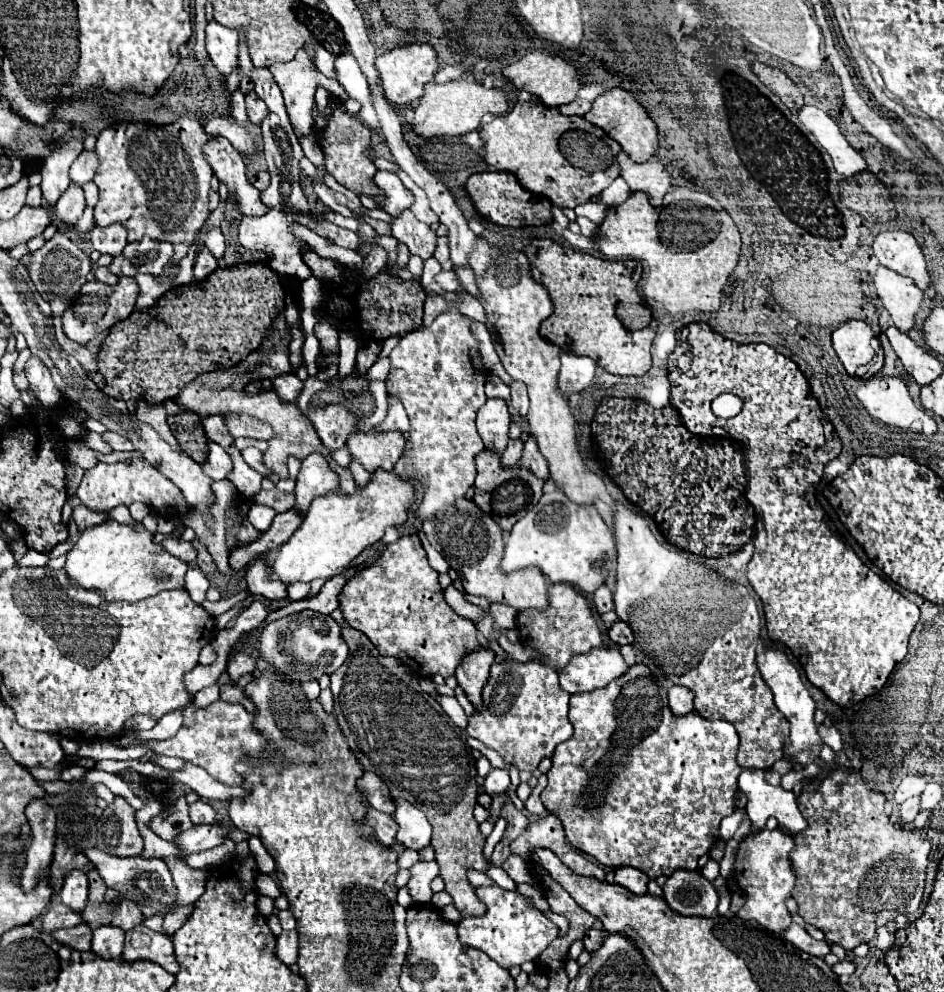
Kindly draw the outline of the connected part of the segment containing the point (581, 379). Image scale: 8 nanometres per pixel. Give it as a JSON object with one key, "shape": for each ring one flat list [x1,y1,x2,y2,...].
{"shape":[[561,353,561,371,559,371,559,393,569,399,573,393,583,393,595,377,595,363,589,357,577,357]]}

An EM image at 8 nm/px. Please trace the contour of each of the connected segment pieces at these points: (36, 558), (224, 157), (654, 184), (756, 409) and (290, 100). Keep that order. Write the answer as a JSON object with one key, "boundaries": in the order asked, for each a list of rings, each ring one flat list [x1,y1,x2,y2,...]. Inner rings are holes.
{"boundaries":[[[27,549,27,553,17,561,17,567,43,567,47,563,45,554]],[[209,139,205,155,215,171,215,177,227,185,233,203,241,215,265,215,269,211,263,205,259,191,249,183,245,175,245,163,239,151,227,139]],[[621,151,617,155,617,163,621,167,621,177,627,181,631,191,643,191,649,197,653,207,661,207,663,195,671,189,671,177,659,161,631,163,631,159]],[[691,323,691,325,687,325,687,327,681,327,681,329,677,329,677,347,675,347,675,351,673,351,673,353,671,353,671,355,669,355,669,375,667,375,667,377,669,377,669,383,671,383,671,407,675,407,675,409,677,409,677,411,679,411,679,415,681,415,681,419,683,419,683,423,685,423,685,427,687,427,687,429,689,429,689,431,691,431,691,433,693,433,693,435,701,435,701,437,711,437,711,435,717,435,717,433,719,433,719,435,725,435,725,437,729,437,729,439,737,439,737,441,739,441,739,443,741,443,741,447,743,447,743,451,745,451,745,461,747,461,747,481,749,481,749,483,747,483,747,493,745,493,745,495,747,495,747,499,749,499,749,503,751,503,751,505,753,505,753,509,755,509,755,511,757,511,757,525,755,525,755,537,753,537,753,543,755,543,755,553,753,553,753,559,751,559,751,563,749,563,749,569,747,569,747,579,749,579,749,583,751,583,751,587,753,587,753,591,755,591,755,593,757,593,757,595,759,595,759,599,761,599,761,601,763,601,763,609,765,609,765,619,767,619,767,631,769,631,769,639,771,639,771,641,775,641,775,643,781,643,781,645,785,645,785,647,789,647,789,649,791,649,791,651,793,651,793,655,795,655,795,657,797,657,797,659,803,659,803,667,805,667,805,671,807,671,807,679,809,679,809,681,811,681,811,683,813,683,813,685,815,685,815,687,819,687,819,689,821,689,821,691,823,691,823,693,825,693,825,695,827,695,827,697,829,697,829,699,831,699,831,701,833,701,833,703,837,703,837,705,841,705,841,707,845,707,845,705,849,705,849,703,859,703,859,701,861,701,861,699,865,699,865,697,869,697,869,695,873,695,873,693,875,693,875,691,879,691,879,689,881,689,881,687,883,687,883,685,885,685,885,681,887,681,887,677,889,677,889,673,891,673,891,671,893,671,893,667,895,667,895,665,897,665,897,663,901,663,901,661,903,661,903,657,905,657,905,655,907,655,907,641,909,641,909,635,911,635,911,631,913,631,913,629,915,629,915,625,917,625,917,621,919,621,919,607,917,607,917,605,915,605,915,603,911,603,911,601,907,601,907,599,905,599,905,597,903,597,903,595,901,595,901,593,899,593,899,591,895,591,895,589,893,589,893,587,891,587,891,585,889,585,889,583,887,583,887,581,883,581,883,579,881,579,881,577,879,577,879,575,875,575,875,573,873,573,873,571,871,571,871,569,869,569,869,567,867,567,867,565,865,565,865,563,863,563,863,561,861,561,861,559,859,559,859,557,857,557,857,555,855,555,855,551,853,551,853,549,851,549,851,547,849,547,849,545,847,545,847,543,845,543,845,539,843,539,843,537,841,537,841,535,837,535,837,533,833,533,833,531,831,531,831,529,829,529,829,527,827,527,827,523,825,523,825,521,823,521,823,511,821,511,821,507,819,507,819,505,817,505,817,501,815,501,815,483,819,483,819,479,821,479,821,475,823,475,823,467,825,467,825,465,827,465,827,463,829,463,829,461,831,461,831,459,835,459,835,457,837,457,837,455,839,455,839,453,841,453,841,441,839,441,839,437,837,437,837,433,835,433,835,429,833,429,833,425,831,425,831,423,829,423,829,421,827,421,827,417,825,417,825,413,823,413,823,411,821,411,821,407,819,407,819,403,817,403,817,399,815,399,815,395,813,395,813,393,811,393,811,387,809,387,809,383,807,383,807,379,805,379,805,377,803,377,803,373,801,373,801,371,799,371,799,367,797,367,797,365,795,365,795,363,793,363,793,361,791,361,791,359,787,359,787,357,783,357,783,355,781,355,781,353,777,353,777,351,775,351,775,349,771,349,771,347,769,347,769,345,765,345,765,343,757,343,757,345,755,345,755,343,747,343,747,345,739,345,739,343,735,343,735,341,729,341,729,339,725,339,725,337,721,337,721,335,719,335,719,333,715,333,715,331,713,331,713,329,711,329,711,327,709,327,709,325,707,325,707,323],[717,391,727,391,727,393,733,393,733,395,737,395,737,397,739,397,739,399,741,399,741,401,743,401,743,409,741,409,741,413,739,413,739,415,735,415,735,417,733,417,733,419,723,419,723,421,717,421,717,425,715,425,715,427,711,427,711,425,709,425,709,419,717,419,717,417,713,417,713,415,707,415,707,413,709,413,709,405,711,405,711,399,715,399,715,397,717,397],[801,649,807,649,807,653,805,653,805,655,803,655,803,653,801,653]],[[299,49,295,59,291,61,285,61,285,63,273,63,269,67,275,83,279,85,281,93,283,93,283,99,285,99,285,107,287,107,287,113,289,113,289,119,291,119,291,125,301,133,301,135,313,135,315,133,315,121,313,121,313,107,315,107,315,89,317,87,325,87,331,95,339,95,341,99,345,99,345,91,339,87,339,83,335,79,329,79,325,77,313,63,313,59,307,55,305,49]]]}

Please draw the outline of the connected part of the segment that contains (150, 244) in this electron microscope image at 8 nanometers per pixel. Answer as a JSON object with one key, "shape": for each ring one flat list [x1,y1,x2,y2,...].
{"shape":[[141,239,137,243,129,243,125,251,111,261,109,271,127,277,133,277,137,273,159,275,171,257,173,257,173,247,169,243]]}

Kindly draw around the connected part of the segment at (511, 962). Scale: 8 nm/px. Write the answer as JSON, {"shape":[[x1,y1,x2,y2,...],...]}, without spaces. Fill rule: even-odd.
{"shape":[[499,885,477,887,475,893,485,903,487,911,479,917,467,915,457,923,459,941,469,947,485,951,501,967,511,969,515,965,523,965,525,961,535,961,537,955,541,955,545,951,545,947,559,935,559,927,553,925,521,893,505,891]]}

